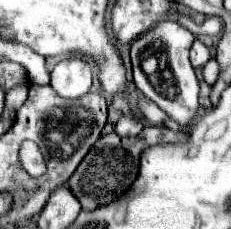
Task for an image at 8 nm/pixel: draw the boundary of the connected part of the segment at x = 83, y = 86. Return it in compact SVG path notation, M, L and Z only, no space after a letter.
M64 59L50 73L50 87L66 99L78 99L90 91L94 65L82 59Z

